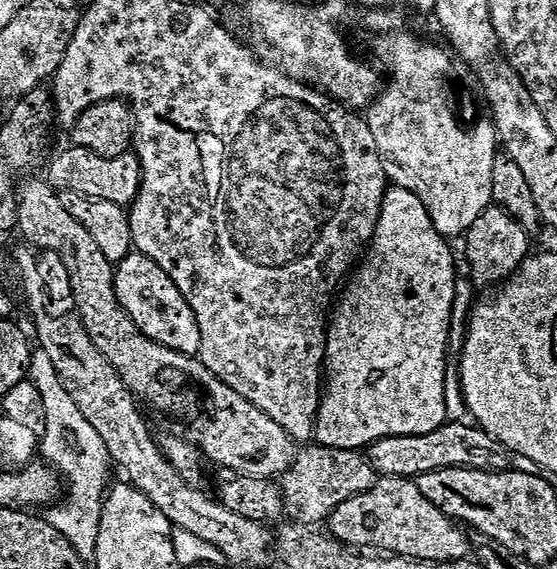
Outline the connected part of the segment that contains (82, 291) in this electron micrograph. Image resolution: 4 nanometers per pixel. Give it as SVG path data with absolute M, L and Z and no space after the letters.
M29 178L27 180L29 183L25 187L23 184L18 191L19 234L21 236L24 234L23 242L25 244L49 255L57 255L62 259L66 273L70 273L68 282L70 298L74 309L80 314L80 320L86 333L91 337L92 343L98 345L98 349L104 354L106 361L110 361L110 365L114 365L118 377L122 377L128 390L149 412L151 412L150 410L161 411L164 415L172 415L173 421L180 423L179 434L187 439L207 462L209 459L210 462L216 463L217 468L225 467L234 473L242 473L246 477L255 479L276 481L284 476L296 462L298 454L297 444L293 443L291 437L286 433L286 429L282 429L282 425L278 425L278 421L274 421L269 415L262 413L262 409L258 409L258 405L246 401L246 397L242 397L242 393L234 393L234 389L230 389L230 385L226 385L217 375L210 373L210 369L206 369L206 365L200 362L199 358L183 355L174 349L166 349L162 345L150 341L150 337L143 335L138 329L138 325L134 325L134 321L124 312L118 301L114 264L106 261L102 249L98 249L98 245L94 245L94 237L90 237L90 232L79 221L74 221L74 217L70 217L70 213L64 208L64 200L56 188L45 182L43 178L40 178L41 180L31 179Z

